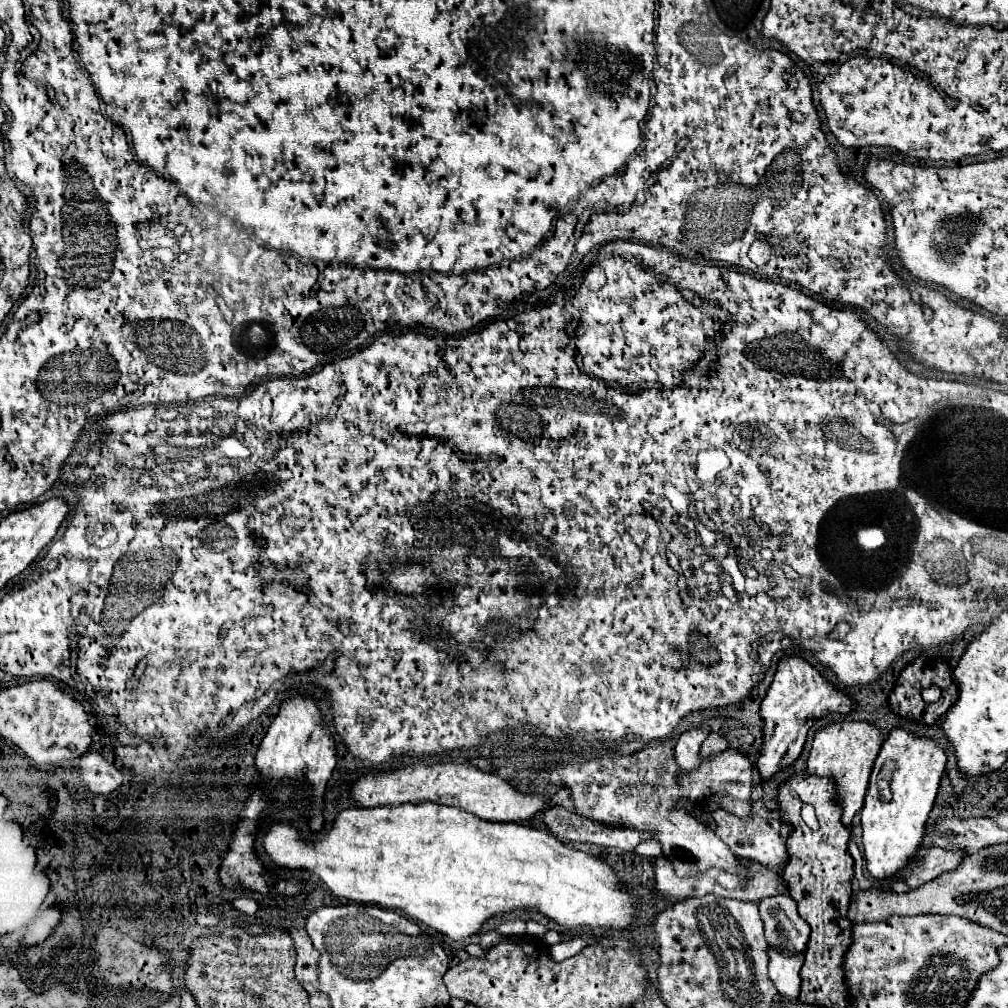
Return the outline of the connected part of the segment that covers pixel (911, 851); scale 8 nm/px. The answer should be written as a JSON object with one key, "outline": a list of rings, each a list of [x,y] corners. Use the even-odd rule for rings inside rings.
{"outline":[[[893,729],[885,741],[879,757],[875,759],[869,791],[865,795],[865,805],[861,809],[863,827],[863,855],[865,867],[875,879],[889,879],[903,871],[921,849],[925,837],[925,823],[935,803],[937,787],[945,771],[947,755],[939,743],[925,737],[915,737],[903,729]],[[887,761],[893,761],[889,791],[891,799],[879,797],[879,773]]]}

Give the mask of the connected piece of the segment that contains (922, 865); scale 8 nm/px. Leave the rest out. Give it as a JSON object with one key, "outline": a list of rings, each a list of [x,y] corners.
{"outline":[[[931,847],[923,859],[917,859],[911,869],[905,875],[905,883],[913,889],[937,879],[939,875],[957,869],[963,863],[965,857],[965,849],[939,849],[939,847]]]}

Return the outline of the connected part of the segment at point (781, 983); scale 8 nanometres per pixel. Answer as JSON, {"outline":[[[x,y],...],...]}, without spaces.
{"outline":[[[773,947],[769,949],[769,977],[785,1001],[793,1001],[799,997],[801,967],[803,967],[803,959],[799,955],[787,959],[779,955]]]}

